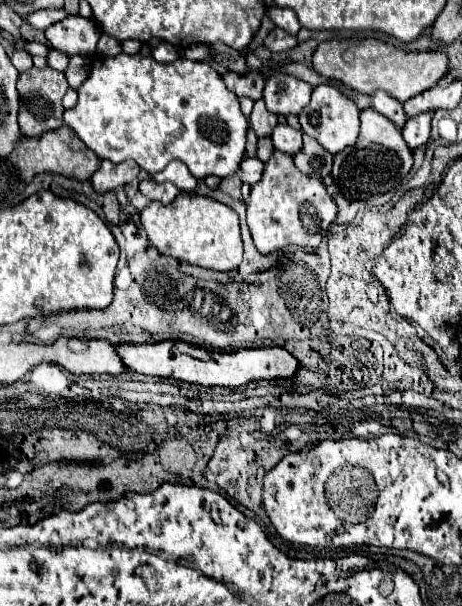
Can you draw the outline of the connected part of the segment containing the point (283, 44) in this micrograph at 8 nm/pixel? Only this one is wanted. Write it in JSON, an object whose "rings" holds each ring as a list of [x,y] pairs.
{"rings":[[[275,28],[265,38],[265,48],[269,48],[271,52],[287,52],[287,50],[291,50],[295,46],[297,46],[297,36],[291,36],[281,28]]]}

